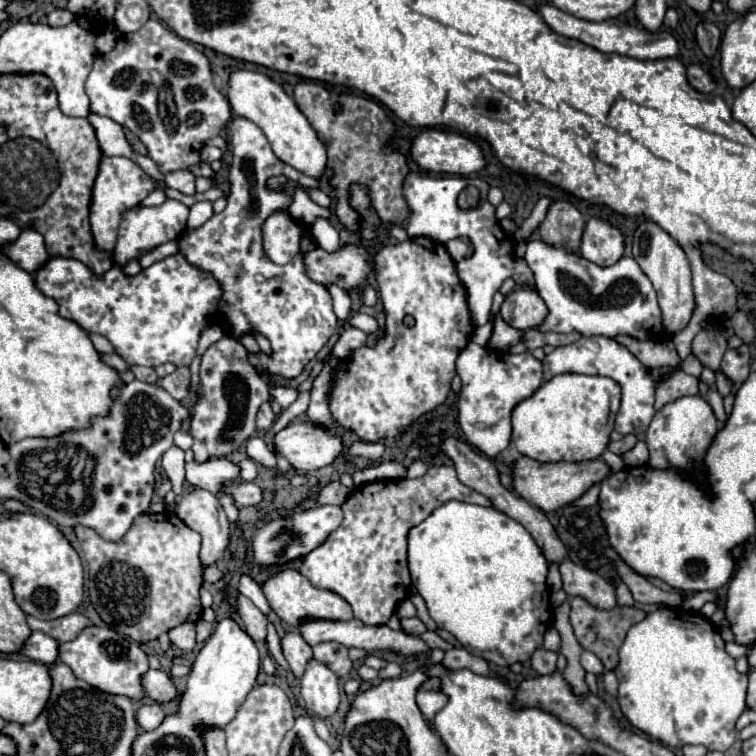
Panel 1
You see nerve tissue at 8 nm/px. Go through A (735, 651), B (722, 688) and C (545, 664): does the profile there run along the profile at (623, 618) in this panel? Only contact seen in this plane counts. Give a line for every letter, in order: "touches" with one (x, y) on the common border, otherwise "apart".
A: apart
B: touches (624, 639)
C: apart

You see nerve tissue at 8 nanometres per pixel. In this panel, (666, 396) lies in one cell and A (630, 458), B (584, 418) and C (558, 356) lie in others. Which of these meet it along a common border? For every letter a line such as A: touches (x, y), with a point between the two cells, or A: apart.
A: apart
B: apart
C: touches (654, 396)

